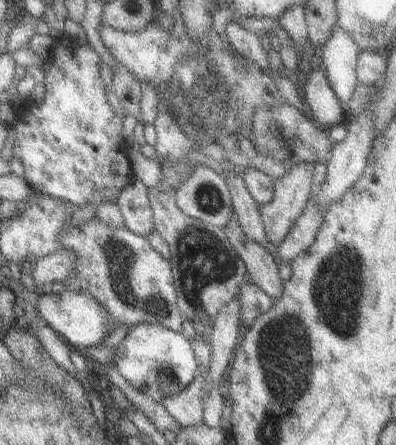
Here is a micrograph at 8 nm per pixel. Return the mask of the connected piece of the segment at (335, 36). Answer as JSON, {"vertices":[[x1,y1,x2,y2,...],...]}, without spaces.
{"vertices":[[334,26,318,51,326,79,338,100,348,101,357,86,355,66,359,50,344,31]]}

